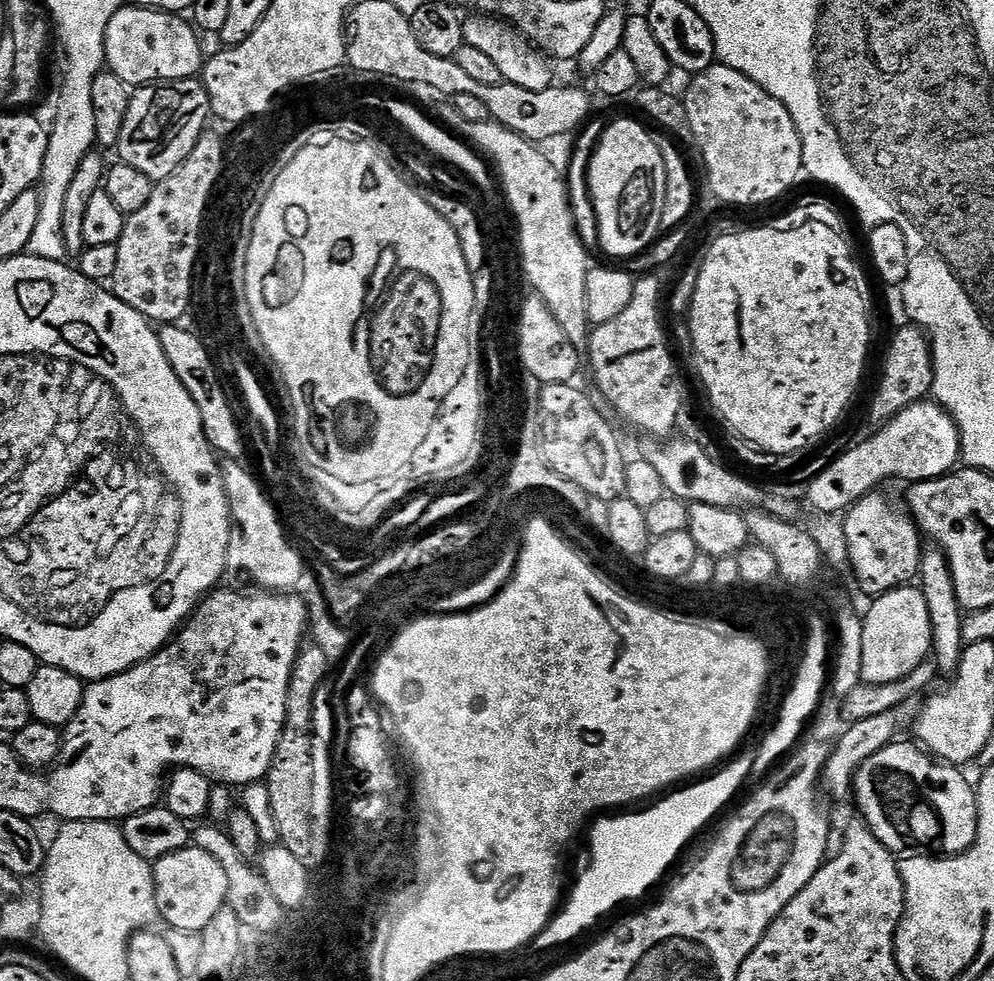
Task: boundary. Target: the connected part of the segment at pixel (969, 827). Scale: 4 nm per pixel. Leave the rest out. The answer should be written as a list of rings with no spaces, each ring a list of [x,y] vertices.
[[[900,743],[870,754],[856,769],[852,790],[860,807],[859,819],[897,857],[962,854],[978,830],[975,787],[968,785],[959,767],[933,758],[915,743]]]

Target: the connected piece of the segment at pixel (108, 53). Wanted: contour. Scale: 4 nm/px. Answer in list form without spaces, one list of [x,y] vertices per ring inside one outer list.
[[[135,6],[121,7],[120,11],[114,14],[114,18],[110,18],[110,26],[104,35],[104,58],[107,71],[118,74],[118,78],[122,78],[122,82],[130,86],[147,86],[170,80],[190,80],[201,75],[206,63],[197,29],[183,15]]]

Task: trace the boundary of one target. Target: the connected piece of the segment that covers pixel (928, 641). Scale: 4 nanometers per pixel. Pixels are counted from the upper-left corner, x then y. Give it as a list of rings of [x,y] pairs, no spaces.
[[[916,586],[895,588],[886,594],[875,597],[871,601],[868,613],[863,613],[864,629],[862,630],[862,672],[861,681],[866,684],[882,682],[898,682],[898,678],[906,678],[914,666],[929,659],[932,652],[932,624],[930,610],[927,609],[926,598]]]

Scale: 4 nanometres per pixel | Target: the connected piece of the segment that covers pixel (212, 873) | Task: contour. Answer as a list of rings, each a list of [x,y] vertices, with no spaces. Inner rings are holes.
[[[193,846],[166,854],[154,864],[156,883],[156,911],[169,929],[201,933],[227,898],[226,873],[204,850]]]

